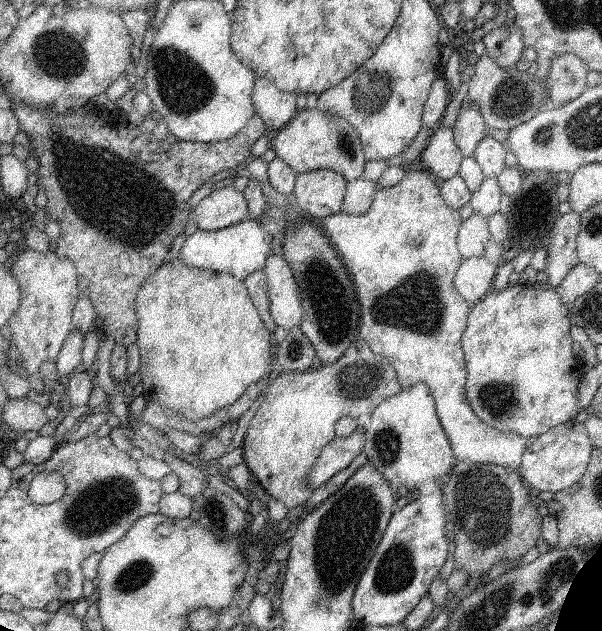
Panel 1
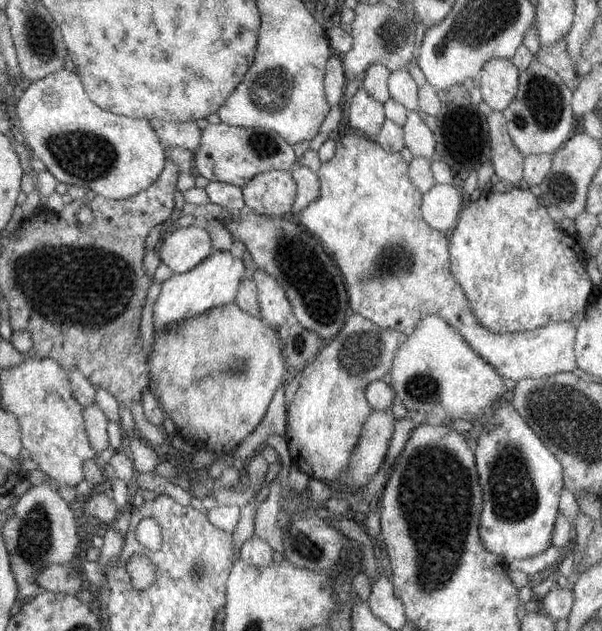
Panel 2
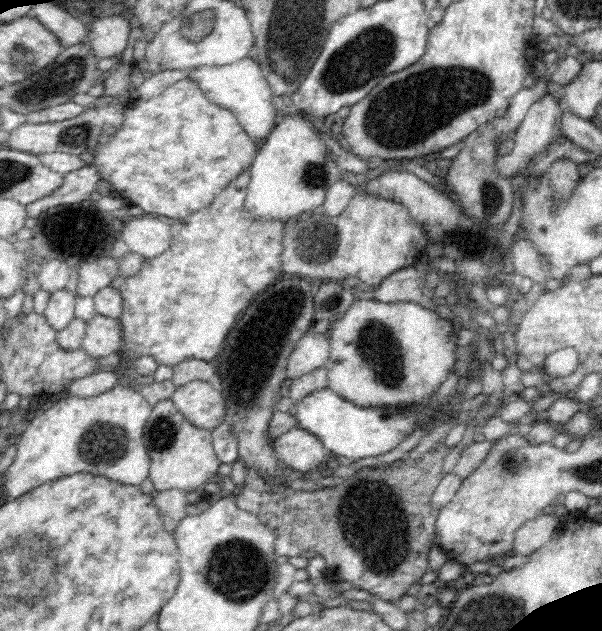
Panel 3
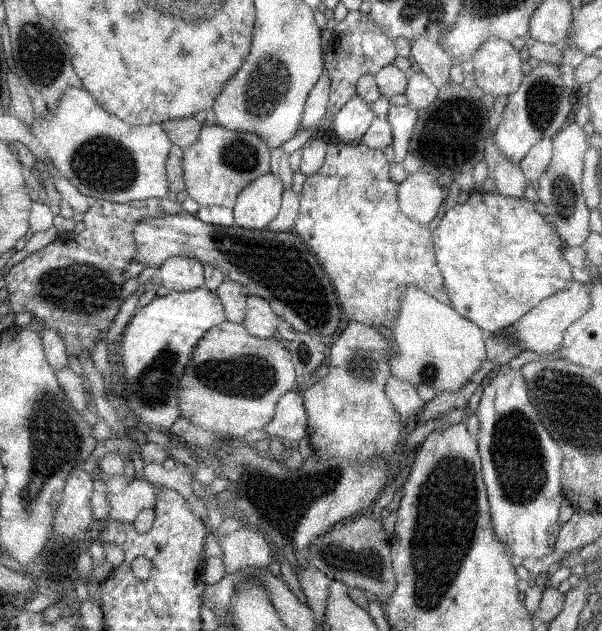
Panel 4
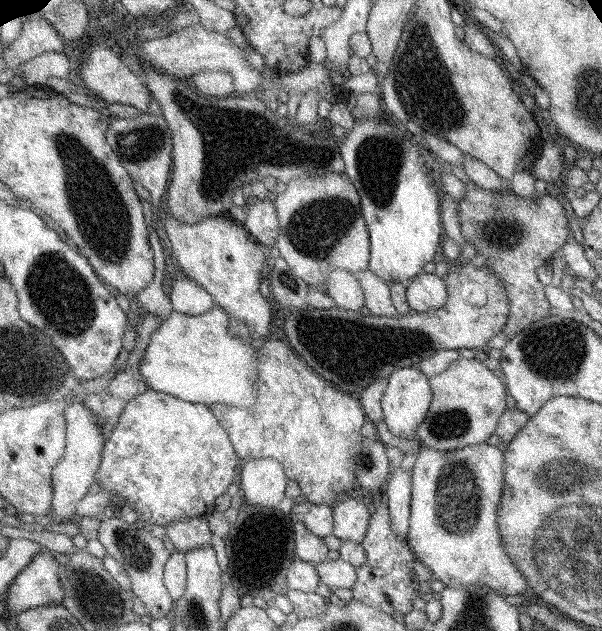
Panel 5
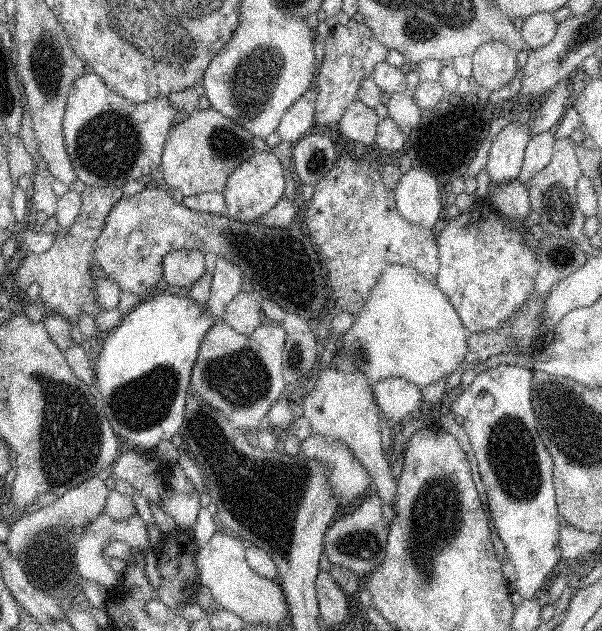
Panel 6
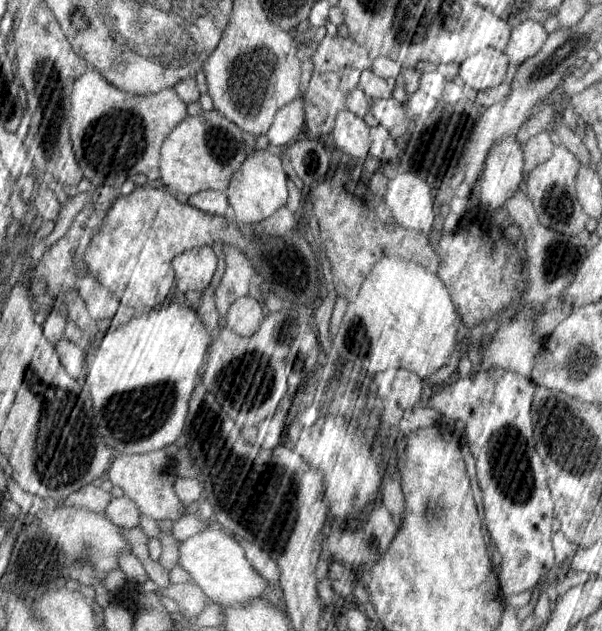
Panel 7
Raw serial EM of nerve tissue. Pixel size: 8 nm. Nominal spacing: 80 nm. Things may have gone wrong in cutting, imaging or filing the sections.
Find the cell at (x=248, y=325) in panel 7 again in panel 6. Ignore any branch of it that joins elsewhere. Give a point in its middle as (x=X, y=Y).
(x=242, y=313)

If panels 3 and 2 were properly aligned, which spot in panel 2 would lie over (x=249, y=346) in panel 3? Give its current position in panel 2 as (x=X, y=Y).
(x=303, y=256)

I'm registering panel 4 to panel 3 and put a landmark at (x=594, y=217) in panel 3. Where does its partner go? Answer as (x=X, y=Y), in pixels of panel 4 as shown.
(x=260, y=624)

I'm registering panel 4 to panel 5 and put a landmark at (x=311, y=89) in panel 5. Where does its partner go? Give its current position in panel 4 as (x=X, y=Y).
(x=170, y=488)

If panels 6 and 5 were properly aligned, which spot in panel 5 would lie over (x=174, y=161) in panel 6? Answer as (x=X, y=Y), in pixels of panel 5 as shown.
(x=489, y=377)

